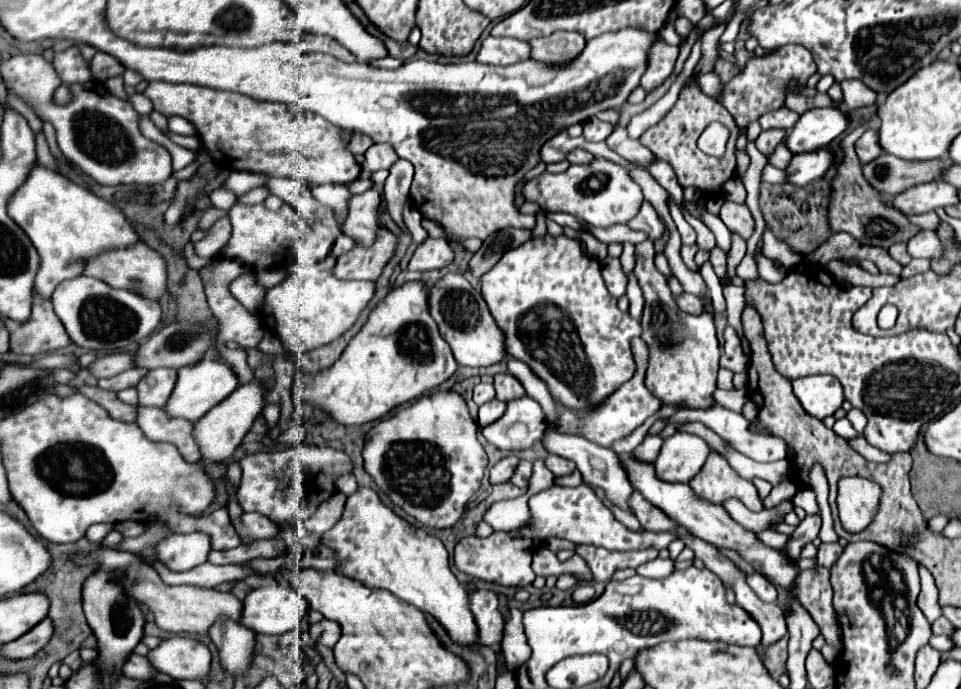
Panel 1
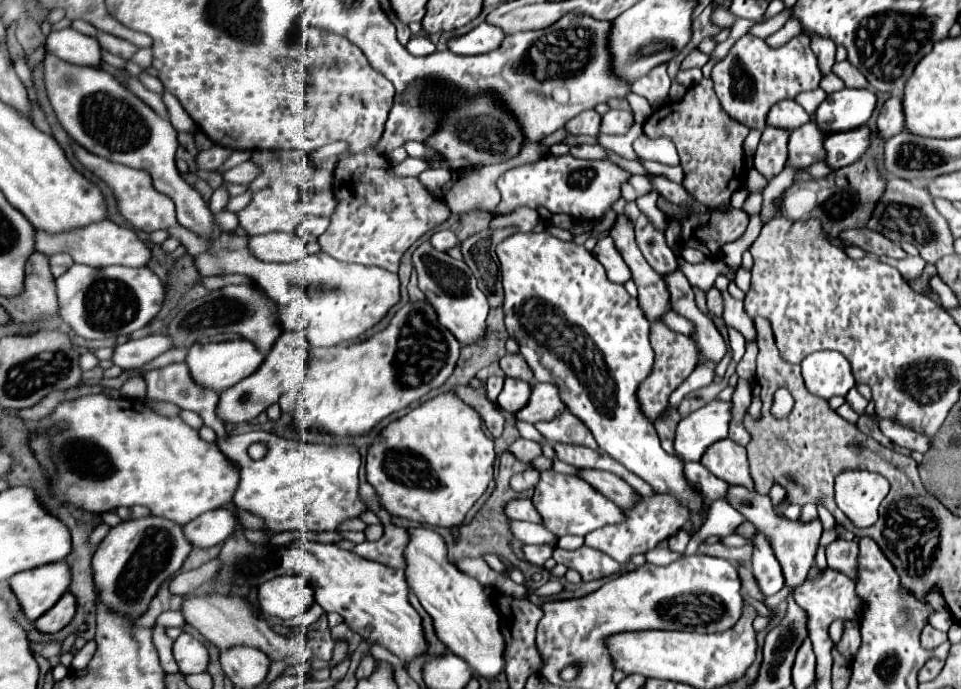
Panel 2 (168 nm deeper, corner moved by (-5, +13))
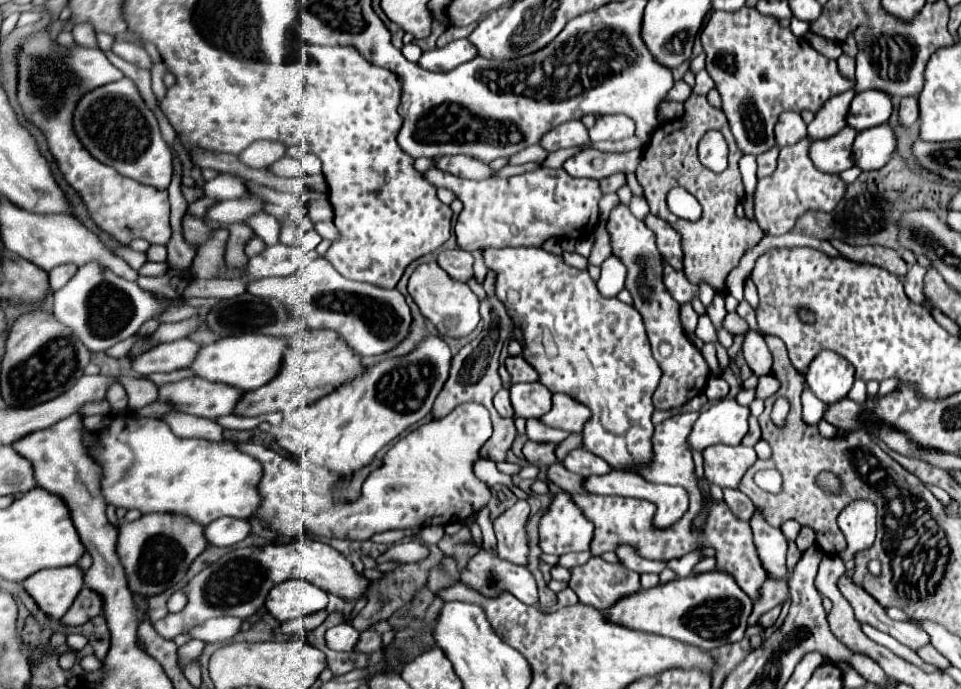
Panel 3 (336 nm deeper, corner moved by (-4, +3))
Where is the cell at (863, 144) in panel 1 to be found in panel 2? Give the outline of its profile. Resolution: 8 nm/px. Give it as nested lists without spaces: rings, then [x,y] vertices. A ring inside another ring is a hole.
[[[891,97],[877,119],[877,131],[883,137],[893,137],[897,131],[905,129],[905,115],[903,115],[903,99],[901,97]]]

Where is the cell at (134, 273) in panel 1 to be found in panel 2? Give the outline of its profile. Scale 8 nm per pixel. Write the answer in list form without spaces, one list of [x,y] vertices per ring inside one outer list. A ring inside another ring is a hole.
[[[101,221],[91,223],[81,229],[71,229],[63,233],[47,233],[41,229],[35,229],[35,251],[45,255],[55,253],[69,253],[75,263],[83,263],[89,267],[105,267],[105,265],[125,265],[125,267],[145,267],[151,259],[151,253],[147,245],[135,235],[133,229],[115,225],[113,221]]]

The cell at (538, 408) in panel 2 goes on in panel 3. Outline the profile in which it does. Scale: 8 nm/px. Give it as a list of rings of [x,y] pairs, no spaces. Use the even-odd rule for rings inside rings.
[[[556,393],[552,397],[552,409],[540,417],[544,425],[554,427],[554,429],[564,429],[568,433],[580,433],[582,425],[588,421],[590,411],[578,401],[572,401],[568,395]]]

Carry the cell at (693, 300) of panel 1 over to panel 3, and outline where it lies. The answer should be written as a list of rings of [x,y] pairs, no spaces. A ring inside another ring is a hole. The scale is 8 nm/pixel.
[[[728,313],[724,317],[724,329],[730,331],[730,335],[744,335],[748,331],[748,323],[738,313]]]

